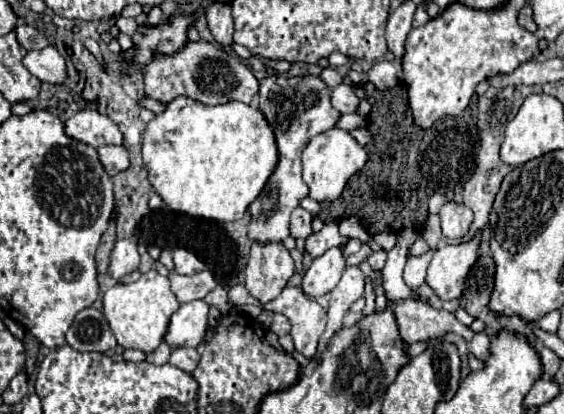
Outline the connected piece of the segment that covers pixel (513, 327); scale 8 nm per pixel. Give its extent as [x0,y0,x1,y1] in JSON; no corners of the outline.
[461,255,535,347]

